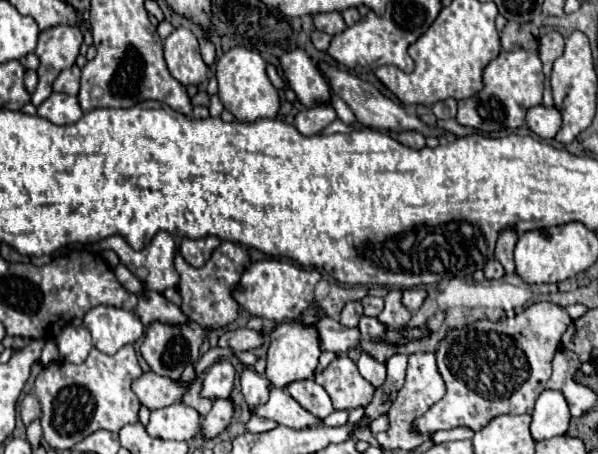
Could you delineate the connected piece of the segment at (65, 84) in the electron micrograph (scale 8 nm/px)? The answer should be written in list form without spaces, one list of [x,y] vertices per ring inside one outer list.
[[[73,66],[69,70],[63,70],[57,76],[57,80],[53,82],[53,92],[63,92],[63,94],[77,96],[77,92],[79,92],[79,76],[81,76],[81,70],[77,66]]]

